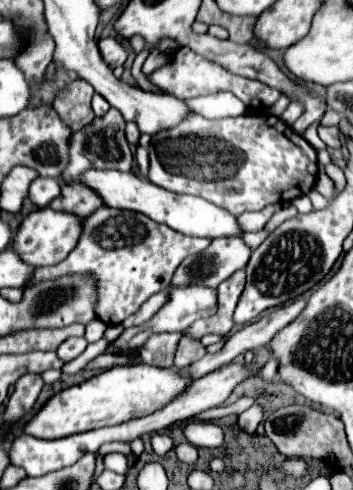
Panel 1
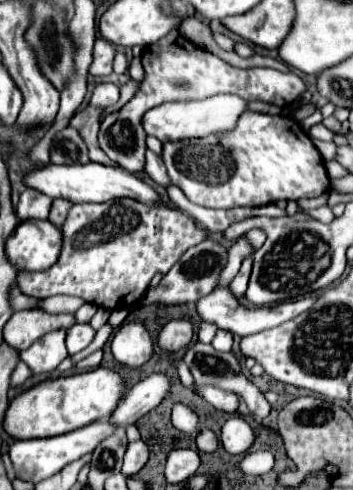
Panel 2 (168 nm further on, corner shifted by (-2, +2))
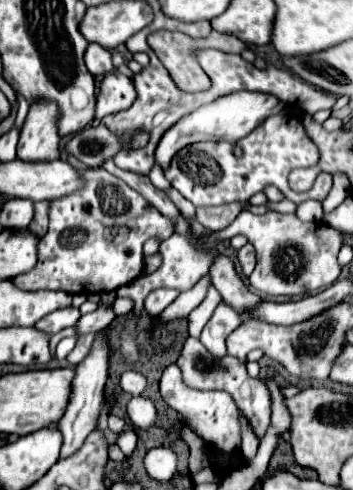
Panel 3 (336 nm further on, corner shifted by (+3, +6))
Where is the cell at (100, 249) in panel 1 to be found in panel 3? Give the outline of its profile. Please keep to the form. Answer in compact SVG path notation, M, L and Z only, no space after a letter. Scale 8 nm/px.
M90 168L84 170L84 174L86 190L50 202L50 228L46 236L40 240L38 264L34 266L34 270L14 278L14 284L22 286L22 290L62 290L68 294L114 292L120 286L134 282L142 274L144 270L142 248L146 240L158 238L162 242L174 234L176 222L158 212L154 206L150 206L144 200L144 196L132 190L126 182L118 180L116 176L108 174L102 168Z

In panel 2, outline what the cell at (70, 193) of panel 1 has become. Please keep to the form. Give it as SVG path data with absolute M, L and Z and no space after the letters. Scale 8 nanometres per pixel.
M63 198L59 200L53 200L53 206L51 206L51 212L49 212L49 222L55 222L55 226L61 226L67 218L67 212L69 208L73 206L73 202L67 202Z

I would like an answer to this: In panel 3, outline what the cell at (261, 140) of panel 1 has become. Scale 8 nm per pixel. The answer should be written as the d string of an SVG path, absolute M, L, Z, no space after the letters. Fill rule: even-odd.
M274 114L258 124L248 136L240 138L236 144L230 142L196 142L174 154L170 166L166 168L166 180L194 206L220 206L228 202L248 200L266 186L276 186L288 200L300 204L304 200L324 200L332 190L332 176L320 172L314 186L306 192L296 192L288 184L292 168L310 168L318 164L318 148L306 136L300 116L296 114ZM240 148L240 156L236 156ZM214 158L214 162L212 162Z

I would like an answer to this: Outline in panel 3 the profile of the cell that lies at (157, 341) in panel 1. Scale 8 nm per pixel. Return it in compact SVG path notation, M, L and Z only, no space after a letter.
M170 364L163 371L159 382L159 391L164 398L164 402L174 408L176 412L184 414L186 424L206 442L218 446L224 452L232 452L240 448L240 438L238 438L238 406L230 398L230 394L218 390L194 390L184 384L182 372L176 364Z

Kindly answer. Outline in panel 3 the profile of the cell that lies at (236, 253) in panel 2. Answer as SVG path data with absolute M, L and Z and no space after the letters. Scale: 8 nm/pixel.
M206 274L206 276L202 276L190 290L186 290L186 292L182 292L164 312L162 312L162 316L160 316L160 320L162 322L170 322L170 320L178 320L178 318L186 318L202 300L204 300L204 296L206 296L206 290L208 290L208 286L212 284L212 280L210 280L210 274Z

